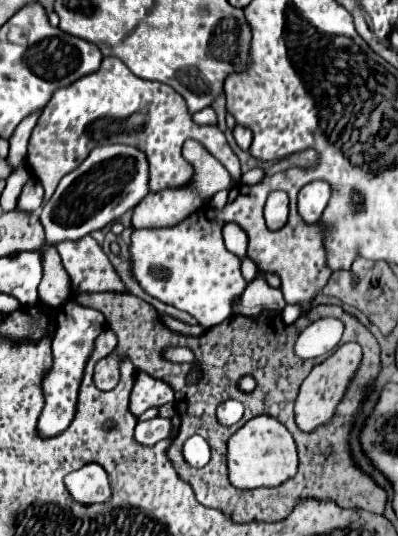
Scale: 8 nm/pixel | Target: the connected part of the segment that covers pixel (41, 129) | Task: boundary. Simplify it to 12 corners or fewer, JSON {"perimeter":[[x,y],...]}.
{"perimeter":[[104,57],[52,95],[26,167],[48,201],[94,147],[134,145],[150,191],[186,187],[200,141],[241,181],[216,125]]}

